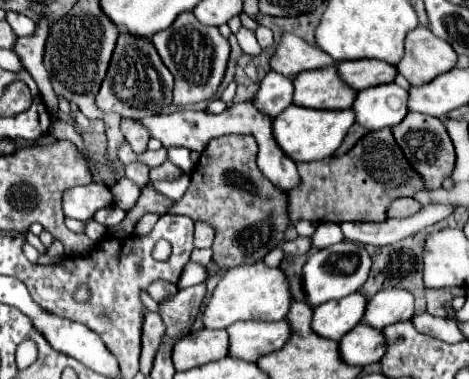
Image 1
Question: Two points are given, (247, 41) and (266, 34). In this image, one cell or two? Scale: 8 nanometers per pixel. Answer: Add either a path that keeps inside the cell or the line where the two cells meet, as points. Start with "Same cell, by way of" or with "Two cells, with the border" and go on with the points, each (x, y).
Two cells, with the border (255, 31), (258, 43), (260, 44), (260, 47), (262, 47), (263, 50)

